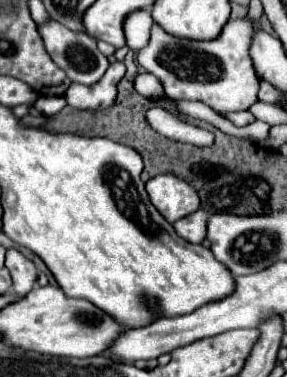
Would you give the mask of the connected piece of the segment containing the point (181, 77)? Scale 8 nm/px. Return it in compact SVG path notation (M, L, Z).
M245 19L229 21L221 35L213 41L183 41L165 35L161 27L153 25L151 41L137 55L139 65L153 73L165 87L169 99L201 101L215 109L219 115L227 111L249 109L257 101L259 79L249 57L249 43L253 35L253 23Z

